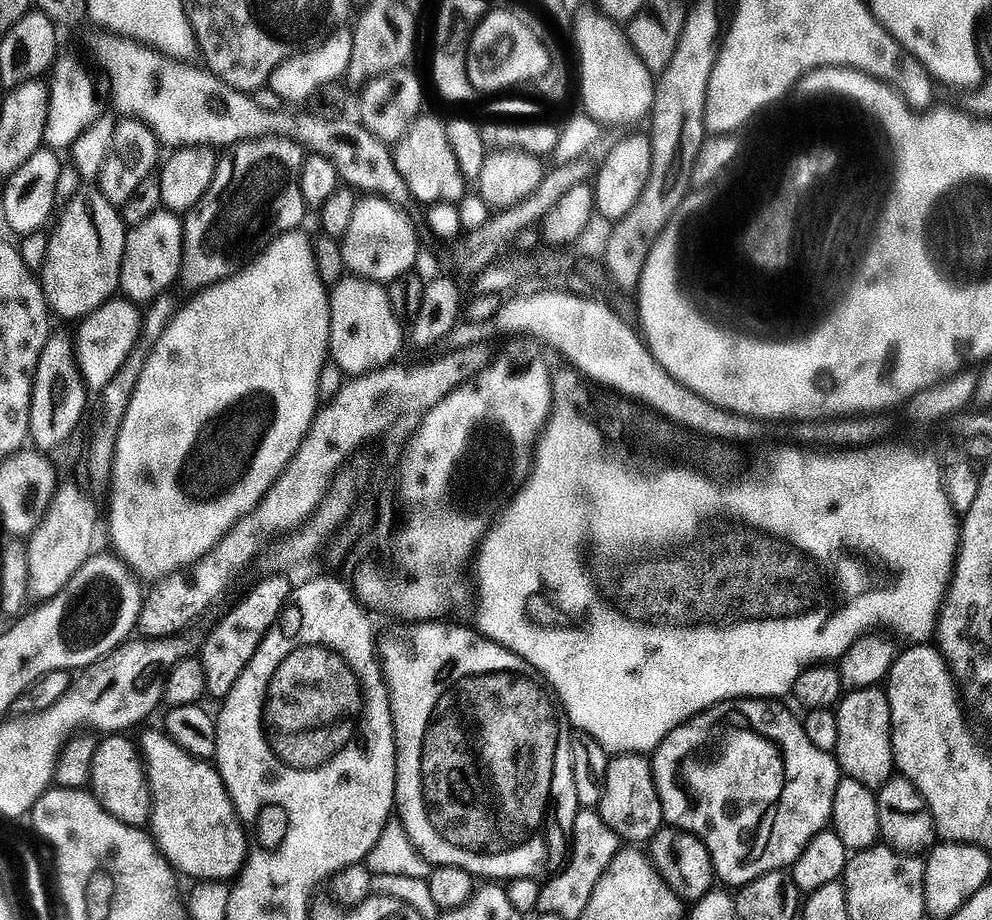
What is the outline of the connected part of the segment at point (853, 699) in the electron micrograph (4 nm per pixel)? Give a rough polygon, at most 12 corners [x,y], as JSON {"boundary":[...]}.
{"boundary":[[883,687],[835,709],[835,758],[847,779],[879,790],[897,771]]}

